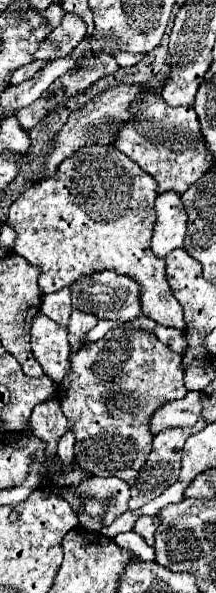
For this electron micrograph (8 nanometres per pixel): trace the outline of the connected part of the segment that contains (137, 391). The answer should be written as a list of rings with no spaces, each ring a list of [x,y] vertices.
[[[113,328],[99,342],[85,344],[71,354],[69,372],[57,388],[57,400],[69,422],[69,430],[77,438],[77,464],[93,476],[117,476],[125,482],[133,482],[151,452],[153,436],[149,432],[149,418],[159,406],[183,398],[185,394],[181,356],[163,344],[153,332],[143,328]]]

